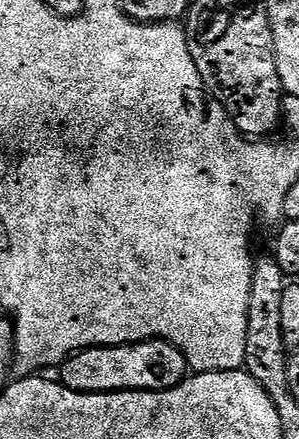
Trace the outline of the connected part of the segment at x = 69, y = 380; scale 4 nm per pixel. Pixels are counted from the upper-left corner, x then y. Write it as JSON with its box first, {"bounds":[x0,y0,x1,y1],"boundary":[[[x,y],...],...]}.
{"bounds":[61,340,189,394],"boundary":[[[152,340],[134,342],[128,346],[96,346],[94,350],[82,351],[63,363],[61,381],[64,386],[82,394],[112,394],[114,390],[171,390],[188,377],[189,367],[185,356],[168,342]]]}

